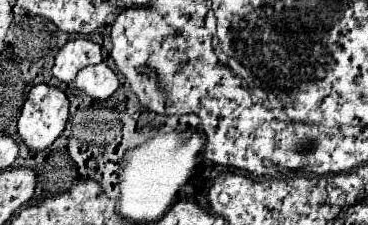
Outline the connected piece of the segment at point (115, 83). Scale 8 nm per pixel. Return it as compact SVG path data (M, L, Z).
M99 63L83 67L75 77L75 85L81 91L85 91L89 97L105 101L119 87L119 79L107 63Z

